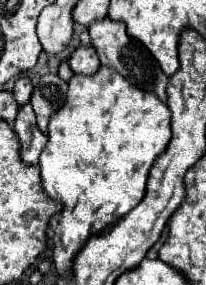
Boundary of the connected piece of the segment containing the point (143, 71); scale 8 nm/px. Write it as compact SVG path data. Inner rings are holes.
M109 17L95 21L89 25L89 35L91 35L91 45L97 49L97 55L101 59L101 65L115 69L117 73L121 73L131 85L143 89L143 91L153 91L161 101L167 99L165 89L169 83L169 77L161 71L161 67L157 65L157 61L151 57L151 53L137 41L131 39L125 31L125 23L121 21L113 21Z

